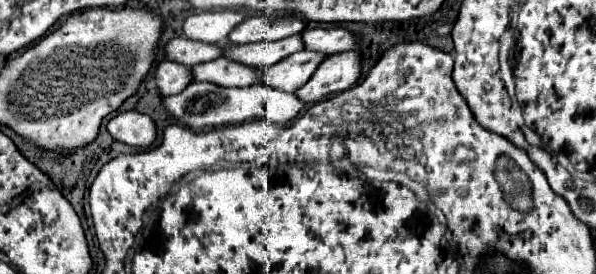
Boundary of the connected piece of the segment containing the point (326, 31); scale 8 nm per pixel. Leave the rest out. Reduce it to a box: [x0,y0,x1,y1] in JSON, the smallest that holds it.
[301,28,359,54]

